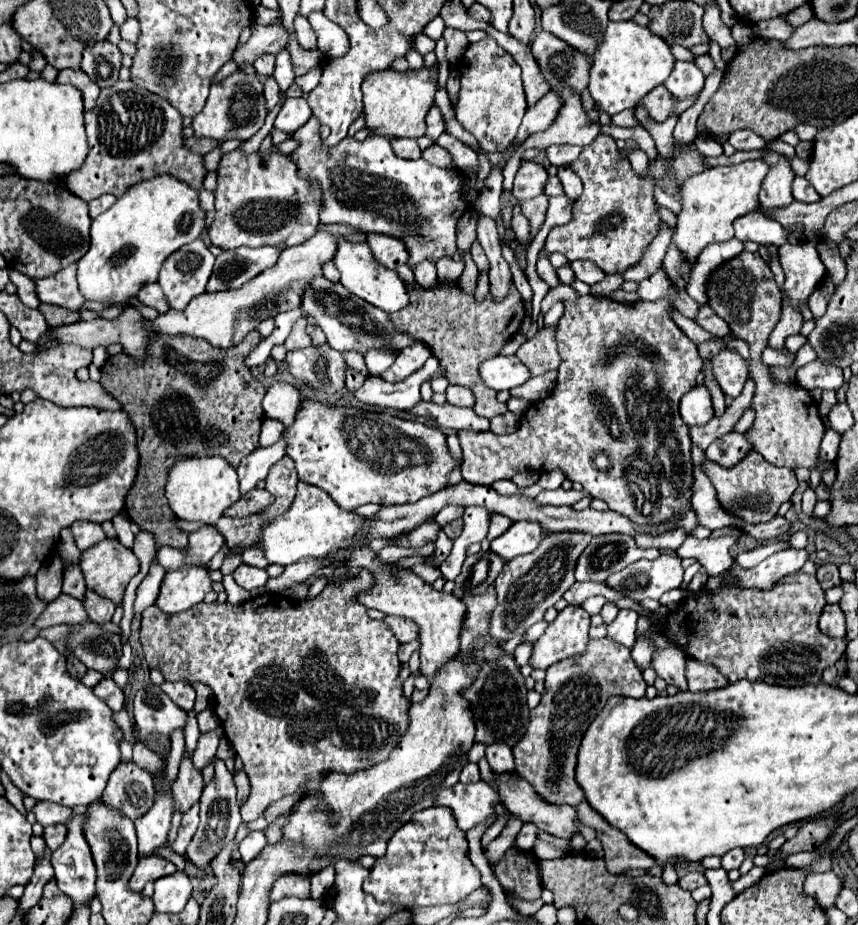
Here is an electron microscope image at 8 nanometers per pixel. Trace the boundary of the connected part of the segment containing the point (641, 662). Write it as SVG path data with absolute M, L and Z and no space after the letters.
M638 636L634 648L632 648L632 658L638 664L640 670L650 668L650 660L652 660L652 652L654 652L654 644L652 640L646 640L642 636Z

